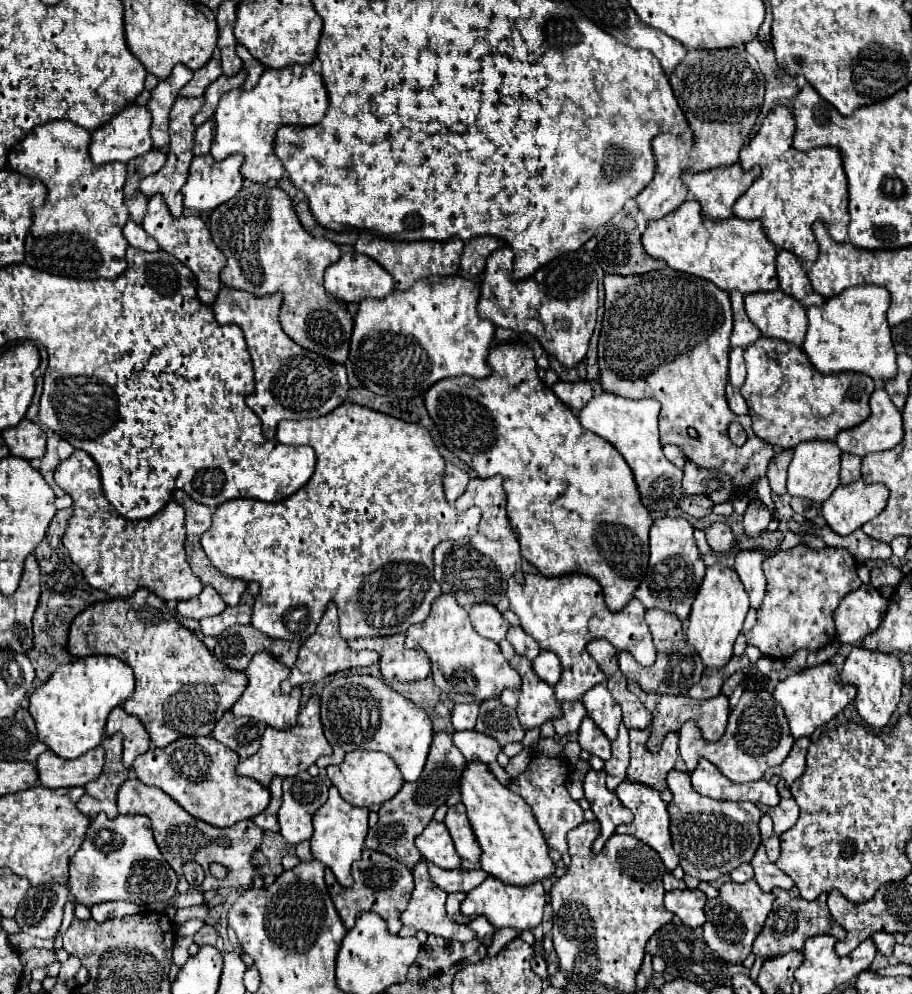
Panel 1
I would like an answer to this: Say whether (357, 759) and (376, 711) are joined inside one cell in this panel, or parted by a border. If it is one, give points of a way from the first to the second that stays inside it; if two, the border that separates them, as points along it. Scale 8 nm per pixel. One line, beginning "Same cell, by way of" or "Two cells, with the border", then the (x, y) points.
Two cells, with the border (345, 753), (352, 752), (352, 750), (357, 749), (384, 752), (384, 754), (388, 754), (388, 756), (392, 758), (394, 762), (396, 762), (405, 781)

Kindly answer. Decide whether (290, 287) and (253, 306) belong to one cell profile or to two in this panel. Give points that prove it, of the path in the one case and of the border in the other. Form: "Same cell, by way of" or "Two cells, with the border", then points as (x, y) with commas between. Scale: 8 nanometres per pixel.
Two cells, with the border (223, 285), (250, 292), (250, 294), (259, 297), (281, 292), (283, 294), (283, 302), (279, 321), (284, 332), (302, 348), (317, 352), (328, 358)

